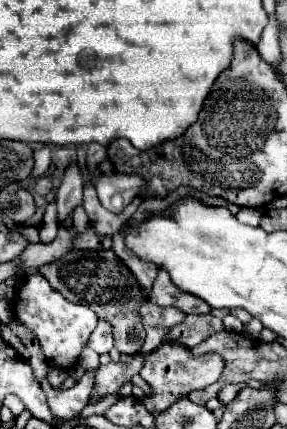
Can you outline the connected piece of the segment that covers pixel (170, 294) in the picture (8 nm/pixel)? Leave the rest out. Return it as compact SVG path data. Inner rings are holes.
M166 270L158 272L158 278L150 290L150 302L158 304L158 306L178 308L184 314L210 314L210 310L212 310L204 300L180 290L176 284L172 284L170 274Z

